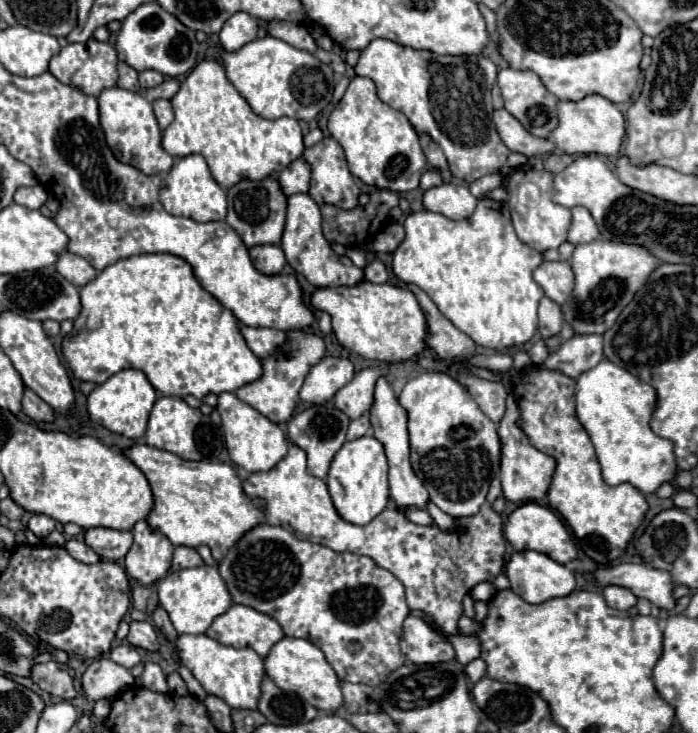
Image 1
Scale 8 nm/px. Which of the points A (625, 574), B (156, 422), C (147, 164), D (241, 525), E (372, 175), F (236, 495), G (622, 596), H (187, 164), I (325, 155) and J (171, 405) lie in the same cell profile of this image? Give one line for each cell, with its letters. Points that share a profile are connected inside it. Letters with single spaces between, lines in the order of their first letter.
A
B J
C
D F
E
G
H
I

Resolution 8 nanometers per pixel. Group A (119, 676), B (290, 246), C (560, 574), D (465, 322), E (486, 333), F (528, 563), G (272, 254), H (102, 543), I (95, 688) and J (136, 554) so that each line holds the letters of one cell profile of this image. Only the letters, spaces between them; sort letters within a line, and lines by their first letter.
A I
B
C F
D E
G
H
J

